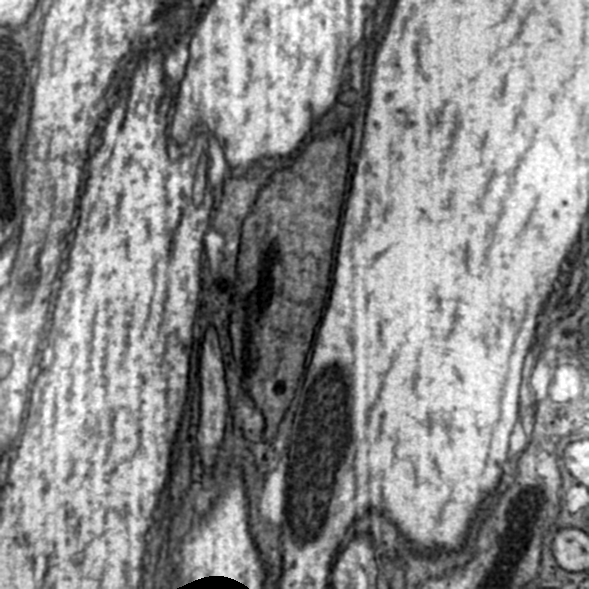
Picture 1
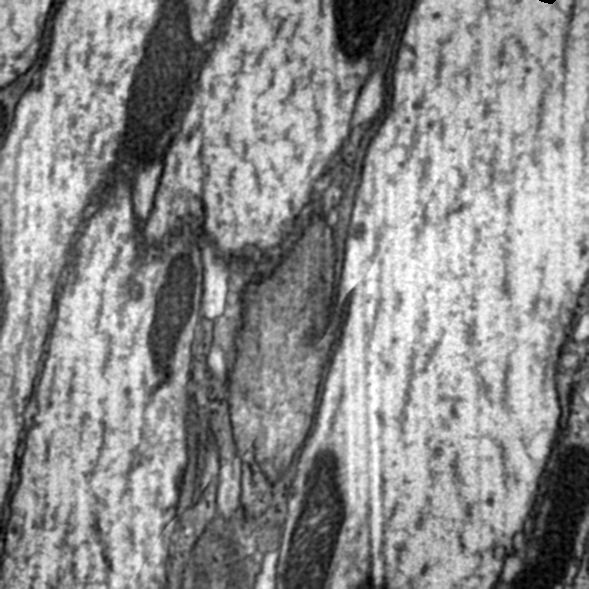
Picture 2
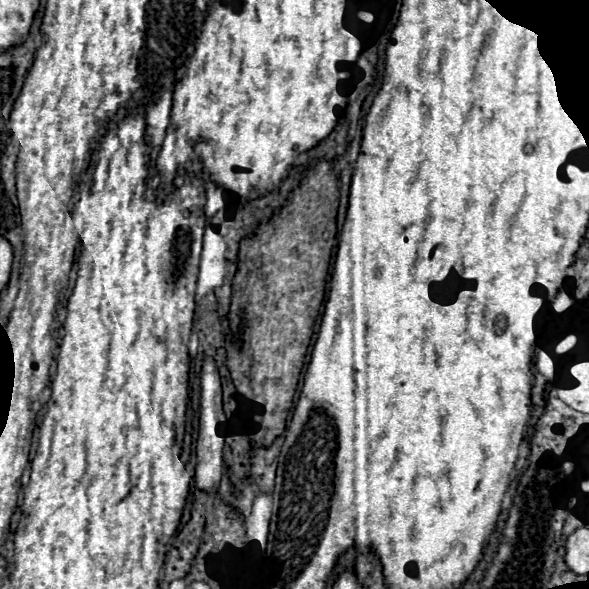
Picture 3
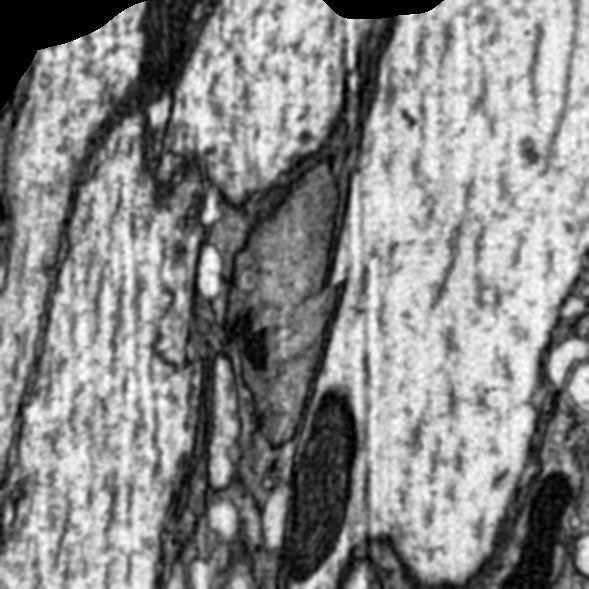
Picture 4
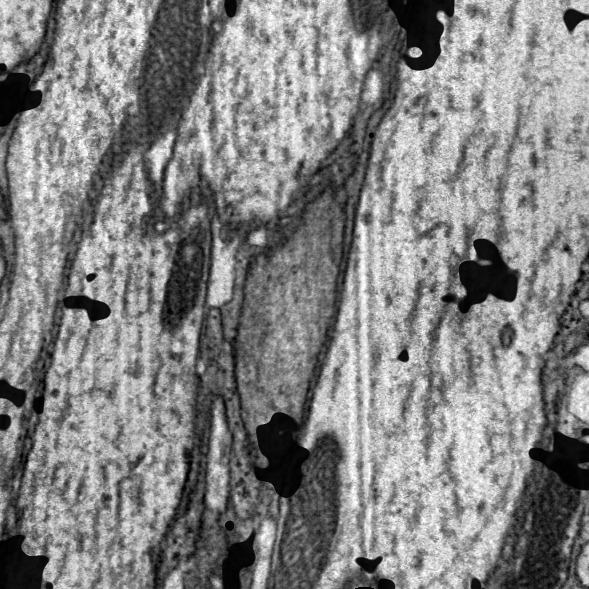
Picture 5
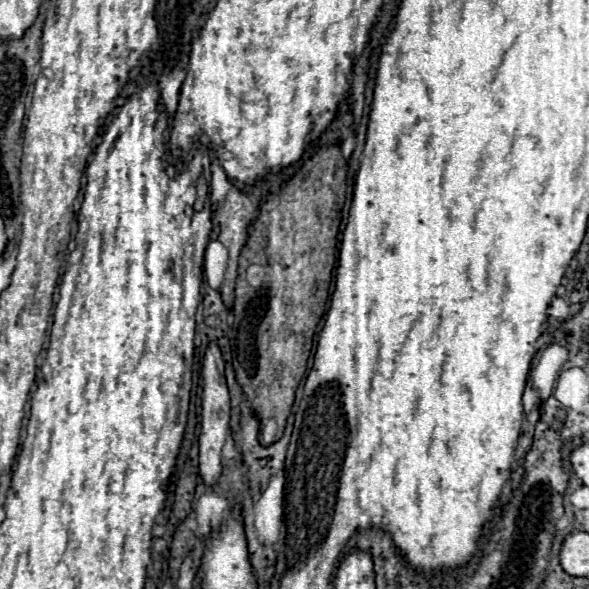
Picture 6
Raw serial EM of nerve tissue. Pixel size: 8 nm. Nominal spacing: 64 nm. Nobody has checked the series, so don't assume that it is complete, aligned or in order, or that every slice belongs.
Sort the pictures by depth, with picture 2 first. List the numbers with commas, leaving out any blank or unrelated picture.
2, 5, 3, 4, 6, 1

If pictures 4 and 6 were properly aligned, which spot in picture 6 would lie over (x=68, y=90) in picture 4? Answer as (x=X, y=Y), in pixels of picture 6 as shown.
(x=76, y=85)

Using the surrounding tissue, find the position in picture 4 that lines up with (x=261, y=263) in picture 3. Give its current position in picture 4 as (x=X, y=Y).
(x=259, y=279)

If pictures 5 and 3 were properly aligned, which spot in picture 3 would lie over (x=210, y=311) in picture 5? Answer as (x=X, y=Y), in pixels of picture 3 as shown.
(x=204, y=300)

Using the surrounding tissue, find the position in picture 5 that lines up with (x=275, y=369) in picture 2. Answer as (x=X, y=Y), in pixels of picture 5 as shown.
(x=284, y=358)

